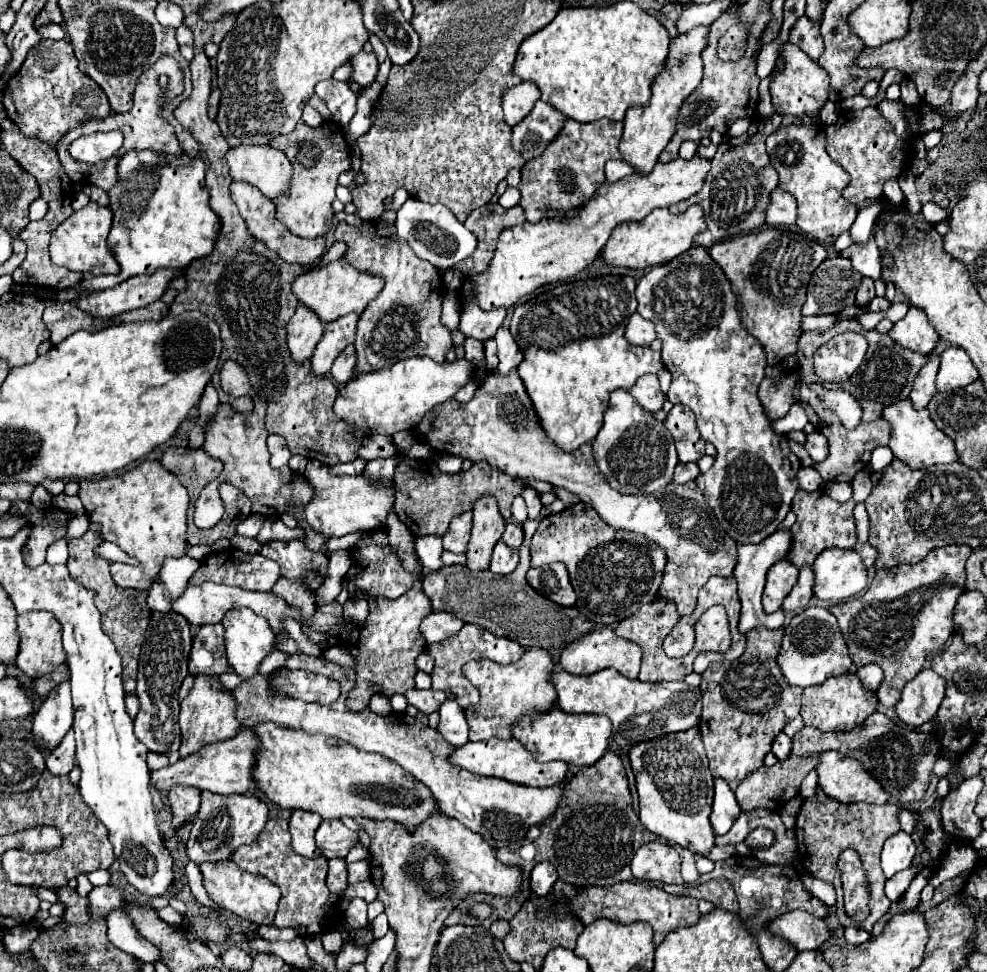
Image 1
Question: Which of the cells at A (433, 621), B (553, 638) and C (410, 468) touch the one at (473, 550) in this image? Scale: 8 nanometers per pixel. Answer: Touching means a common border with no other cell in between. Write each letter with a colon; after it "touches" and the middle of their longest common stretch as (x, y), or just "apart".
A: apart
B: touches (475, 571)
C: touches (497, 506)

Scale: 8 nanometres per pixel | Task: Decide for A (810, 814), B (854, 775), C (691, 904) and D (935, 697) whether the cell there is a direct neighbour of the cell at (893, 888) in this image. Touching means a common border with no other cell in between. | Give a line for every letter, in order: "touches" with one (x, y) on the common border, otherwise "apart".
A: touches (885, 893)
B: apart
C: apart
D: apart

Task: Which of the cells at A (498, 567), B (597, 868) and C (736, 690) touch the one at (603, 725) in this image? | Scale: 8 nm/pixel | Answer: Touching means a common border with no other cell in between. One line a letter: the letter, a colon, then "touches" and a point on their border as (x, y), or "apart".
A: apart
B: touches (595, 762)
C: apart

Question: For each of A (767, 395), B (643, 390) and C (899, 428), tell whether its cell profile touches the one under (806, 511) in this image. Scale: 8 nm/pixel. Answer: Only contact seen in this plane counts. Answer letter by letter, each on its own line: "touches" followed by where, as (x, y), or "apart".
A: apart
B: apart
C: apart

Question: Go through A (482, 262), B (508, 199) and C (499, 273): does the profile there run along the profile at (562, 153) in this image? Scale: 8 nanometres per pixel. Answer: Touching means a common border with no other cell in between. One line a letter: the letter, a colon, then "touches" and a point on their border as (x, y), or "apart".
A: touches (523, 211)
B: touches (520, 195)
C: touches (586, 199)

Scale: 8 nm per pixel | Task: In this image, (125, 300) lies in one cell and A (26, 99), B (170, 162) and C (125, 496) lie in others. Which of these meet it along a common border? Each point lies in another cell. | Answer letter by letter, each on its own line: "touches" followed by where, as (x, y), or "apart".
A: apart
B: touches (136, 275)
C: apart

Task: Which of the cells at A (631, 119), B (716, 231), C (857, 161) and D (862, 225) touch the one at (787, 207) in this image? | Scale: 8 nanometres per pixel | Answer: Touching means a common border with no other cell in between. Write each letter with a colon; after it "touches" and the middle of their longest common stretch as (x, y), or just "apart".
A: apart
B: touches (767, 206)
C: apart
D: apart

